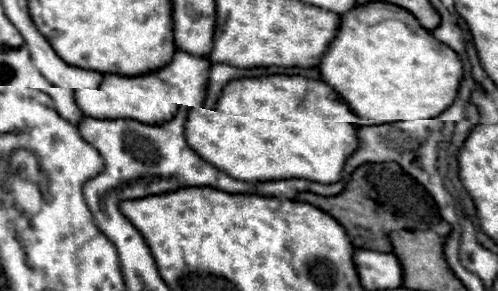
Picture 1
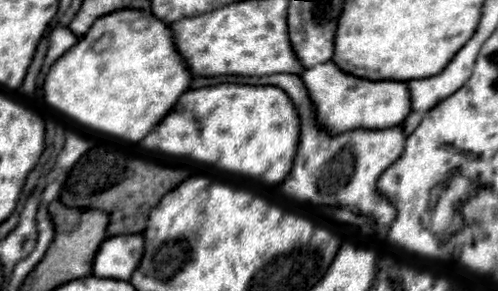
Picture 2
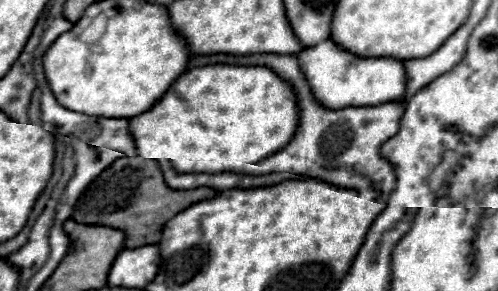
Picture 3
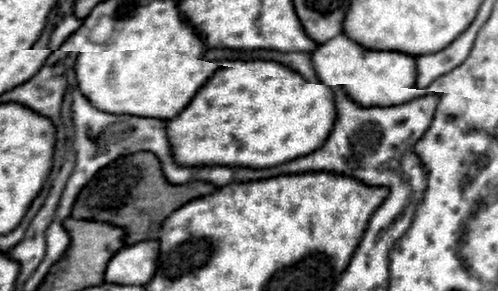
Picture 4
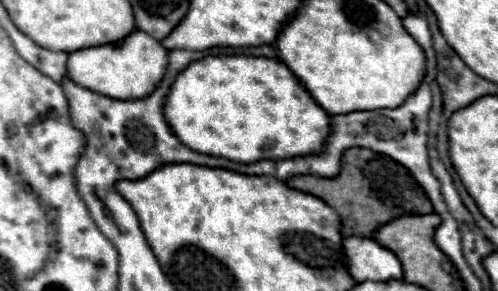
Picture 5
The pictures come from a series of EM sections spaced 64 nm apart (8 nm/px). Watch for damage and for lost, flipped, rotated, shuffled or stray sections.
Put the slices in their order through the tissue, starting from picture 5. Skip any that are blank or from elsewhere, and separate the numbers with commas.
5, 4, 3, 2, 1

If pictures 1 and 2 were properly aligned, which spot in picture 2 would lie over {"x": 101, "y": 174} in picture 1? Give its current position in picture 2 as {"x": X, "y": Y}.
{"x": 371, "y": 204}

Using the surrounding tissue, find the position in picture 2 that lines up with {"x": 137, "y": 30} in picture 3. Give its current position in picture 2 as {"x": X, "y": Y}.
{"x": 147, "y": 44}

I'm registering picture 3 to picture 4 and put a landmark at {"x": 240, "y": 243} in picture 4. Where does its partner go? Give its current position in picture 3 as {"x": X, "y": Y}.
{"x": 245, "y": 244}

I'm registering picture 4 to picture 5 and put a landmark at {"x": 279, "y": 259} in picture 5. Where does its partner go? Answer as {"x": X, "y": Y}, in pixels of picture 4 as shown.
{"x": 229, "y": 260}

